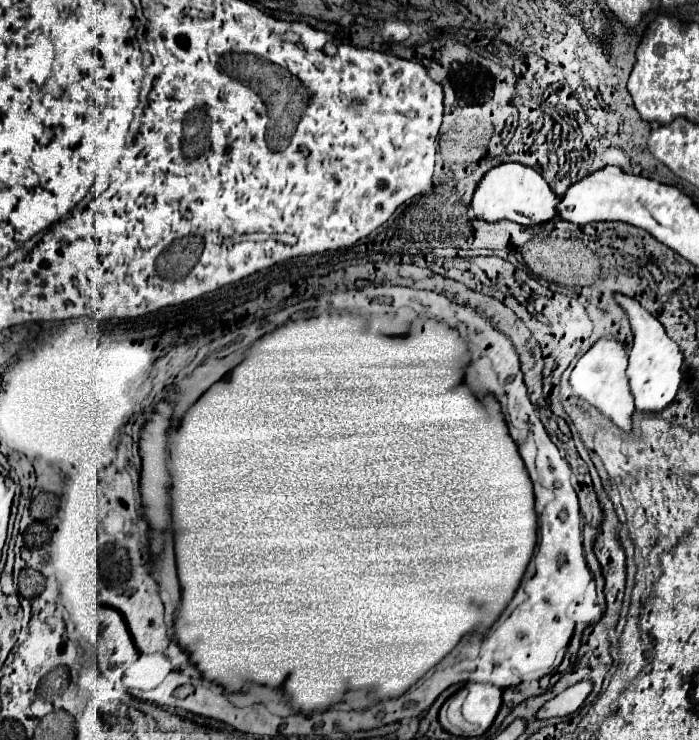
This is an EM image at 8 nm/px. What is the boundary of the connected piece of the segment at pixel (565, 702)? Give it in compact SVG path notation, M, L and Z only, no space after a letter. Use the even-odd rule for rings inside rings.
M582 680L570 688L566 688L562 694L558 694L556 698L548 700L540 710L538 710L538 718L554 718L554 716L568 716L580 710L582 702L588 698L588 694L592 692L594 684L590 680Z

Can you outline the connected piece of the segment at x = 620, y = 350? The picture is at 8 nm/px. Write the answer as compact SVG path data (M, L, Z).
M604 336L578 360L576 368L570 374L570 386L578 398L594 406L614 426L618 426L624 432L630 432L636 406L634 406L634 396L630 392L626 368L628 368L626 348L612 336Z

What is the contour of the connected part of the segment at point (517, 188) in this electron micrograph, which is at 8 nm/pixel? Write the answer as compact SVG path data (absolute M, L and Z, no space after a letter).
M504 162L490 168L484 174L484 178L476 186L470 206L478 218L488 222L512 220L524 226L532 226L532 224L540 224L556 218L554 214L556 202L558 202L558 196L548 188L546 180L534 168L528 168L518 162Z

